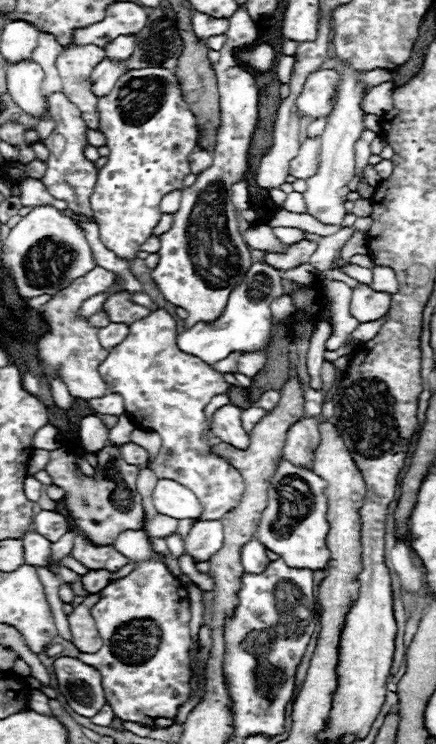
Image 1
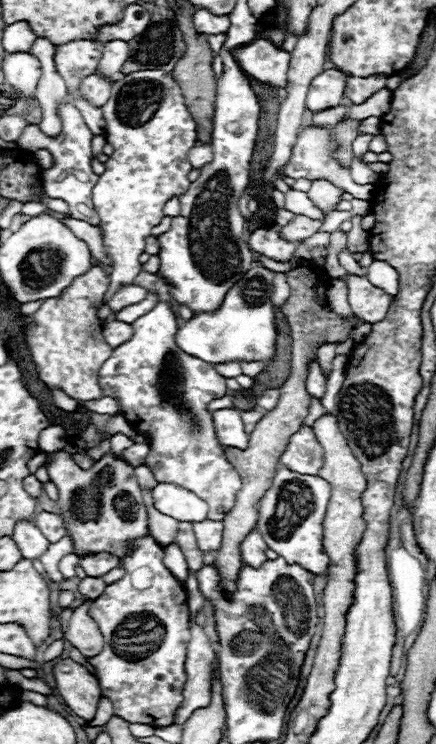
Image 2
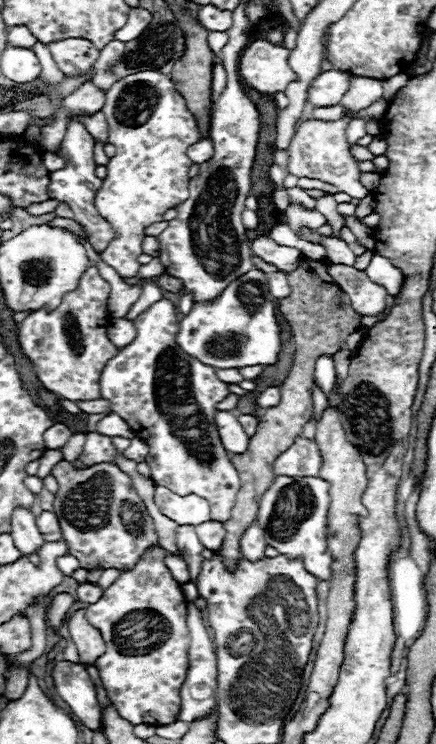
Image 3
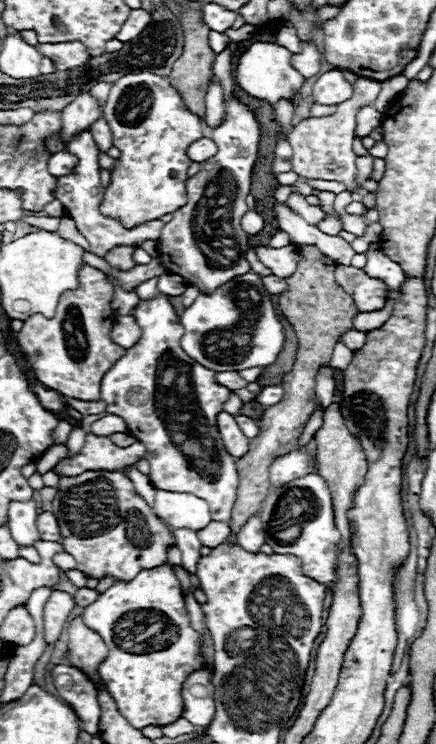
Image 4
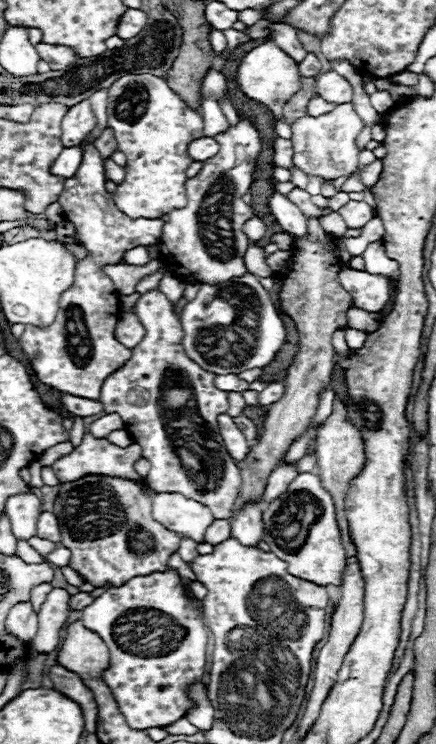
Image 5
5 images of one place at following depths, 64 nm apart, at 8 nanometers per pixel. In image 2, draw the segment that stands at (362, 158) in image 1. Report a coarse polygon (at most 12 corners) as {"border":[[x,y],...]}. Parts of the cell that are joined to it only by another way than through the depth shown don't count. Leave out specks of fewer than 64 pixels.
{"border":[[360,134],[354,140],[354,154],[360,158],[368,152],[372,134]]}

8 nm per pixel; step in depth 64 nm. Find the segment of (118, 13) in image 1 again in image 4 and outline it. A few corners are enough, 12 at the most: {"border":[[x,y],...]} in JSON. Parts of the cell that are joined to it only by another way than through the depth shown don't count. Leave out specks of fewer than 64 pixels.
{"border":[[142,8],[130,10],[116,34],[120,42],[136,38],[150,22]]}

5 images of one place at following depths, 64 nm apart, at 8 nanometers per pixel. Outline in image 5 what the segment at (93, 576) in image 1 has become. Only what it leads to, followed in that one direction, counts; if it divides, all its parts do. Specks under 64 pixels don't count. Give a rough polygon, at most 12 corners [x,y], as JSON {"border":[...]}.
{"border":[[78,592],[70,596],[70,608],[82,610],[92,604],[88,592]]}

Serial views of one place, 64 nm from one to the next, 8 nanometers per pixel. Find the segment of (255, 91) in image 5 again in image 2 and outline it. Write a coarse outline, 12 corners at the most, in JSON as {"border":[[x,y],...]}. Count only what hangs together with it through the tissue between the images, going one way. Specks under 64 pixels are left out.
{"border":[[268,40],[233,50],[248,76],[286,88],[290,54]]}

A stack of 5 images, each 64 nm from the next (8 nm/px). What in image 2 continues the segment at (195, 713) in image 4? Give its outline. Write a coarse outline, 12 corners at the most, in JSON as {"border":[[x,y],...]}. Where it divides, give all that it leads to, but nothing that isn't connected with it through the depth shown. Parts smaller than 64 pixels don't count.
{"border":[[190,616],[188,680],[176,724],[212,698],[216,652]]}

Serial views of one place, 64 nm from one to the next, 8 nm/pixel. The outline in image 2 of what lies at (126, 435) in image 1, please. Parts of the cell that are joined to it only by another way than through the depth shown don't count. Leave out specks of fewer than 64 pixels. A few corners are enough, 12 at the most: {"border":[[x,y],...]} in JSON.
{"border":[[124,434],[110,436],[112,454],[126,462],[122,452],[132,444]]}

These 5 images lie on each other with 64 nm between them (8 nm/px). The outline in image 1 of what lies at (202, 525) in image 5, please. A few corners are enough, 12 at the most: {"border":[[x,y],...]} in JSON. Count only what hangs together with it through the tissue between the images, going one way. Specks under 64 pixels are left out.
{"border":[[158,480],[152,502],[160,514],[198,520],[204,506],[174,480]]}

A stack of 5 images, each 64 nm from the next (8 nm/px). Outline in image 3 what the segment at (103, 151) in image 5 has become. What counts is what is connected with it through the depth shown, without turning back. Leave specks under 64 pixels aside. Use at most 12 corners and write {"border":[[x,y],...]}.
{"border":[[102,112],[84,118],[94,140],[108,144],[108,124]]}

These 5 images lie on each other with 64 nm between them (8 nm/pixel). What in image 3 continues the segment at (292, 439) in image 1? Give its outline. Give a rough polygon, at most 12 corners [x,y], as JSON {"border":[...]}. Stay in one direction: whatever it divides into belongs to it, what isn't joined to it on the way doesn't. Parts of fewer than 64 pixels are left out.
{"border":[[296,438],[272,466],[274,476],[318,476],[316,442]]}

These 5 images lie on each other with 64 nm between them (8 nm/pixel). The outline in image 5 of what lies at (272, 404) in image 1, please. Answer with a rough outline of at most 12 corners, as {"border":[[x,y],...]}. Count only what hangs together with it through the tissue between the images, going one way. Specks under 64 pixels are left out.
{"border":[[270,382],[258,400],[270,406],[284,396],[282,382]]}

